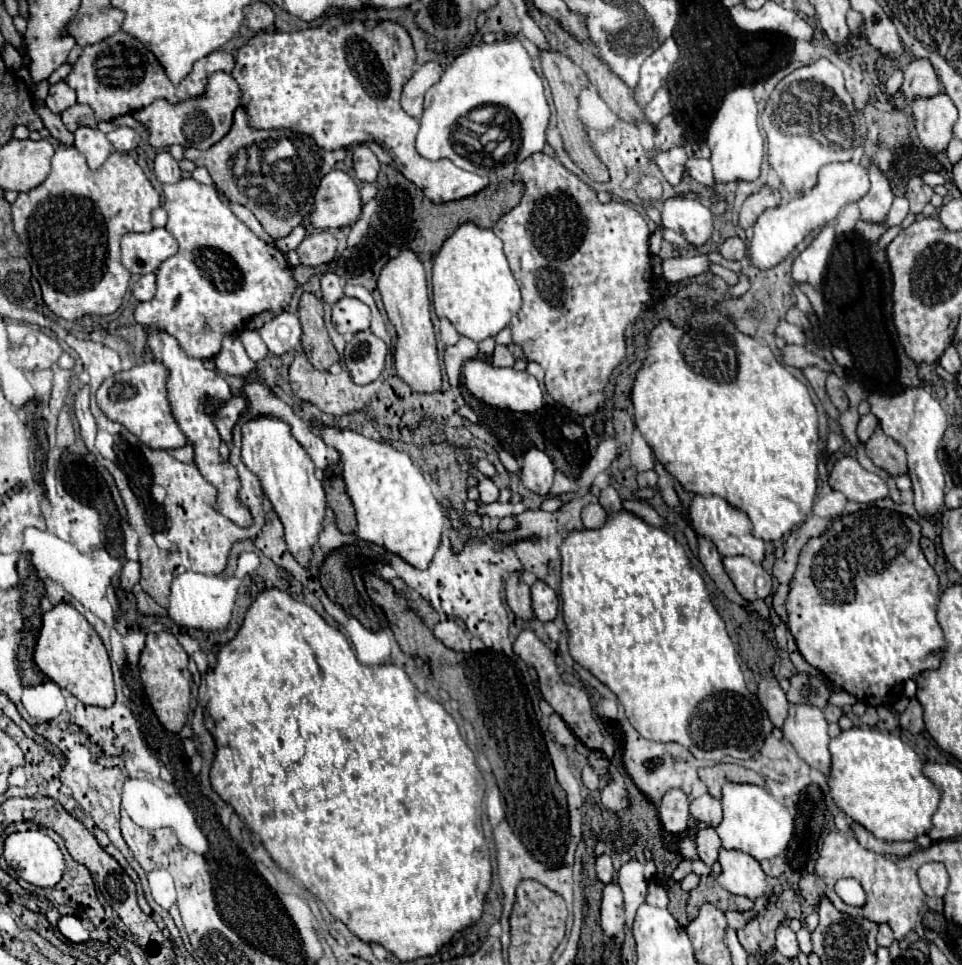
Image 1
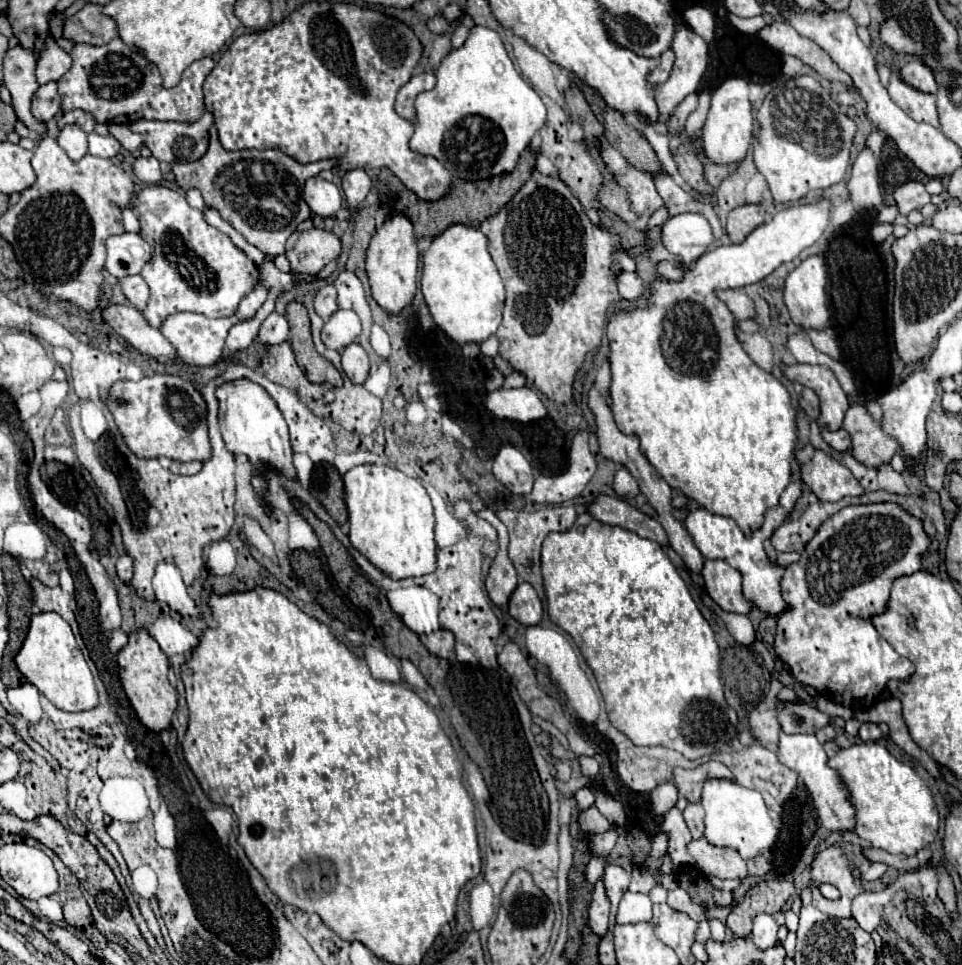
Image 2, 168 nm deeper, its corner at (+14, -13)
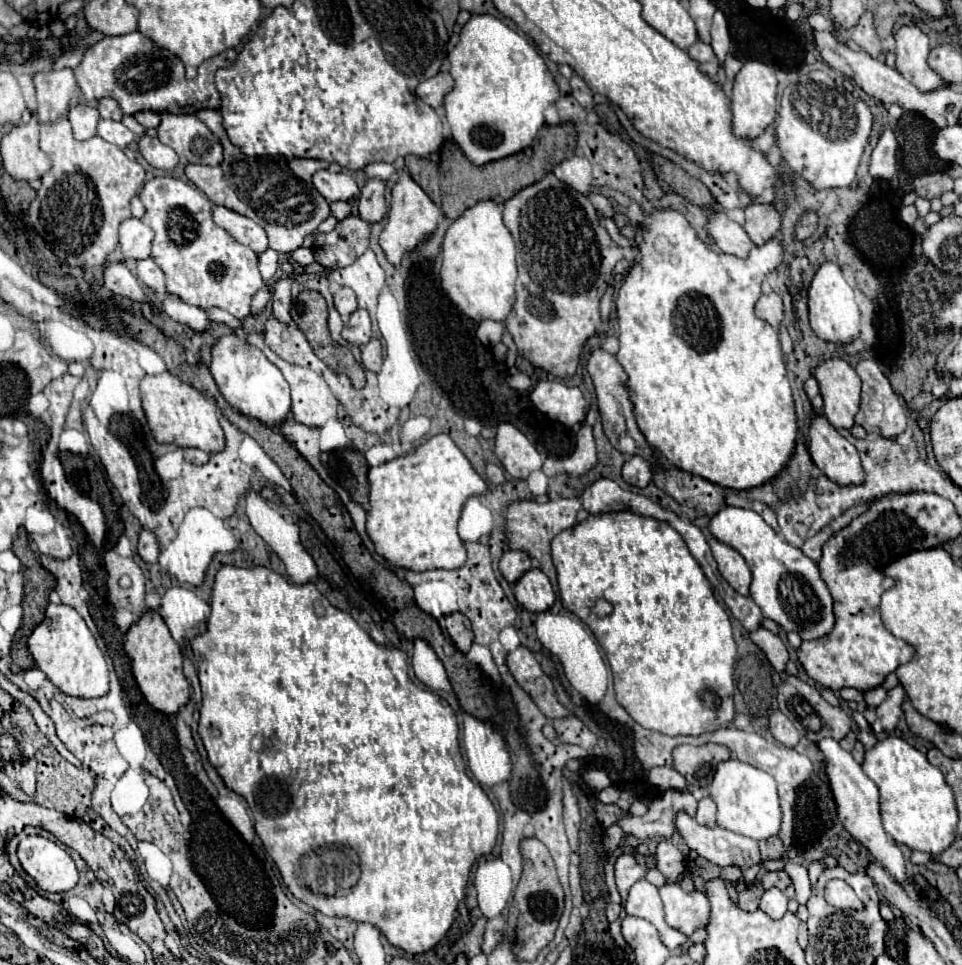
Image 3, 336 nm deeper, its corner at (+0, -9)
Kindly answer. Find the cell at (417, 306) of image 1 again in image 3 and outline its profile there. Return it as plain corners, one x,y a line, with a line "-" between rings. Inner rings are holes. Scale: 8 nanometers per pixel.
399,169
397,173
399,173
399,179
391,191
393,197
391,197
389,219
381,233
381,247
393,265
399,265
399,261
403,259
405,253
415,249
415,245
419,245
419,241
423,241
423,237
427,237
427,233
433,233
439,219
443,217
441,209
429,199
429,195
413,181
413,177
405,169

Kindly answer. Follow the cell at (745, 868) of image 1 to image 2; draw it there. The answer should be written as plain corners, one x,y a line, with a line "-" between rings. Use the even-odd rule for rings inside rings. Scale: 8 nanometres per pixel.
697,839
691,841
689,853
707,875
715,875
719,879
747,879
747,865
735,849
715,847
705,839

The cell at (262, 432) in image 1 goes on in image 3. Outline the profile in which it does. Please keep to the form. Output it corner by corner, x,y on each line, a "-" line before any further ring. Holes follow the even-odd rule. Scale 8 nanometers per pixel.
237,331
223,335
211,347
211,375
233,409
239,409
243,415
255,417
265,425
281,425
291,411
291,395
287,389
287,381
281,371
255,347
249,345

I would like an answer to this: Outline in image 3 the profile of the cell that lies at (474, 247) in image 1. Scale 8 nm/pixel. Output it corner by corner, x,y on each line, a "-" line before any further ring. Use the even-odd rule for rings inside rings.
479,201
455,219
443,241
443,291
473,321
505,321
515,303
515,241
503,223
503,205

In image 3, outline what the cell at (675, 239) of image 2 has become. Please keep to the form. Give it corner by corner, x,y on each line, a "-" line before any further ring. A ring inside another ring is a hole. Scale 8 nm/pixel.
723,211
709,213
707,229
709,229
711,237
715,239
715,245
723,253
747,259
749,251
755,247
755,243
749,239
749,235
745,233
745,229
739,223
727,219
727,215

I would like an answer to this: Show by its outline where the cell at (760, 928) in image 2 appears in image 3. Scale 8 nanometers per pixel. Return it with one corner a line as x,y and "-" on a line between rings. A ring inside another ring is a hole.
771,887
763,893
761,897
761,905
759,905
769,917
783,917
783,913
787,911
787,897
783,895
783,891
779,891
777,887

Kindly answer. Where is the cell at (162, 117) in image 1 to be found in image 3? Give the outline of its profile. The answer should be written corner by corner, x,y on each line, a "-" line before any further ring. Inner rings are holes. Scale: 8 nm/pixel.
161,115
157,137
163,145
175,149
179,157
187,157
189,163
219,165
223,161
223,147
219,139
203,125
195,115

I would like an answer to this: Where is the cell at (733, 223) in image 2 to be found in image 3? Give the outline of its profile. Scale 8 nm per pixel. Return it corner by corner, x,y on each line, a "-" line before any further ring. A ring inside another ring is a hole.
751,203
745,207
745,231
755,245
763,245
781,231
781,215
771,205

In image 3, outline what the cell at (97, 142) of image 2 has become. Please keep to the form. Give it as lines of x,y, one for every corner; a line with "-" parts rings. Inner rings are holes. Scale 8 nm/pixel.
99,119
97,135
119,147
127,147
135,139
135,135
121,121
107,121
107,119

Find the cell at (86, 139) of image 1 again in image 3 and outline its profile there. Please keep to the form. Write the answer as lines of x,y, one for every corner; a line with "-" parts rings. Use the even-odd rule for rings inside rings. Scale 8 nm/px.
75,105
69,109
69,121
73,125
73,133
79,141
85,141
87,137
95,135
97,129
97,119
99,119
99,111
93,105

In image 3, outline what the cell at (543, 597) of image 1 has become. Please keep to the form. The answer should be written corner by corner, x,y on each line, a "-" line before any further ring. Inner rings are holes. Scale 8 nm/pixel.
529,569
515,583
515,599
527,611
533,611
533,613
547,611
555,601
555,593
549,583
549,577
541,569

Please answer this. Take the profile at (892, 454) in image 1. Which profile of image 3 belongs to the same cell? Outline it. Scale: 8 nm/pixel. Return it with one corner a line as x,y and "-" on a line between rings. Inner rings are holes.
861,359
857,363
857,375
861,377
863,389
861,389
861,407
859,407
859,413
855,415
855,423
863,425
867,431
871,431
871,425
877,425
883,437
897,437
899,433
903,433
907,425
905,401
901,399
901,395
893,391
891,381
879,369
879,363
873,359

